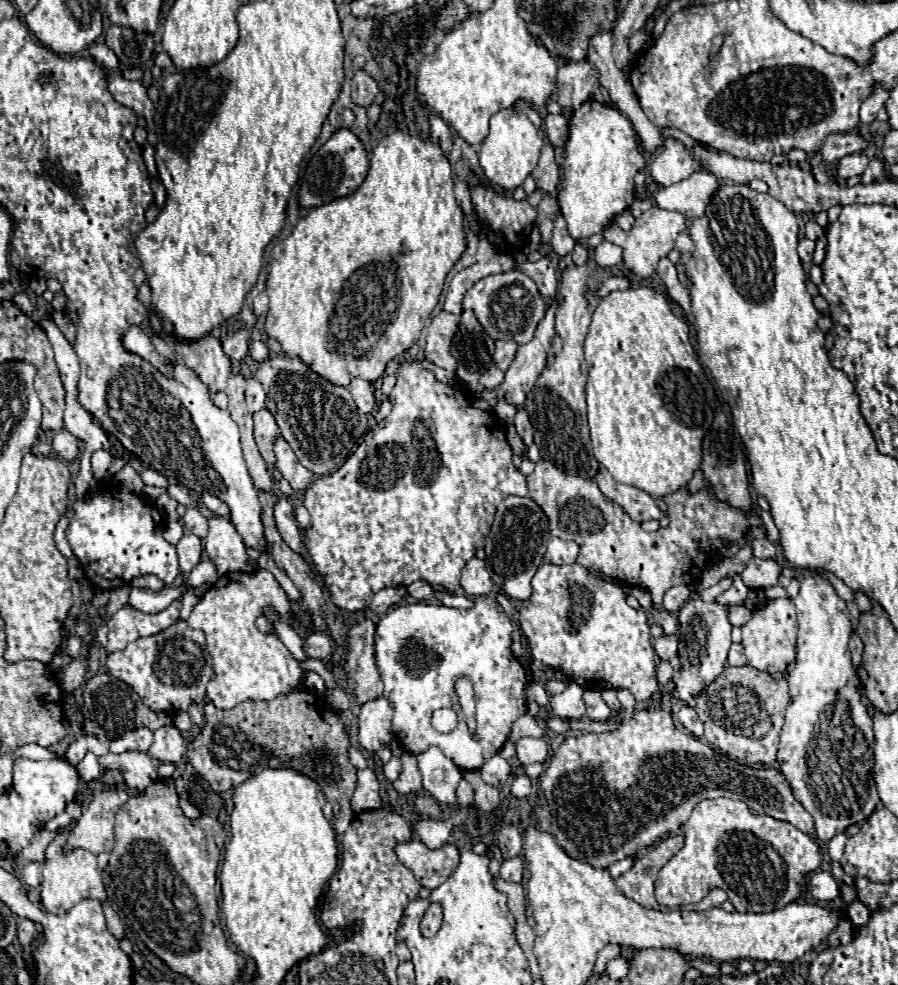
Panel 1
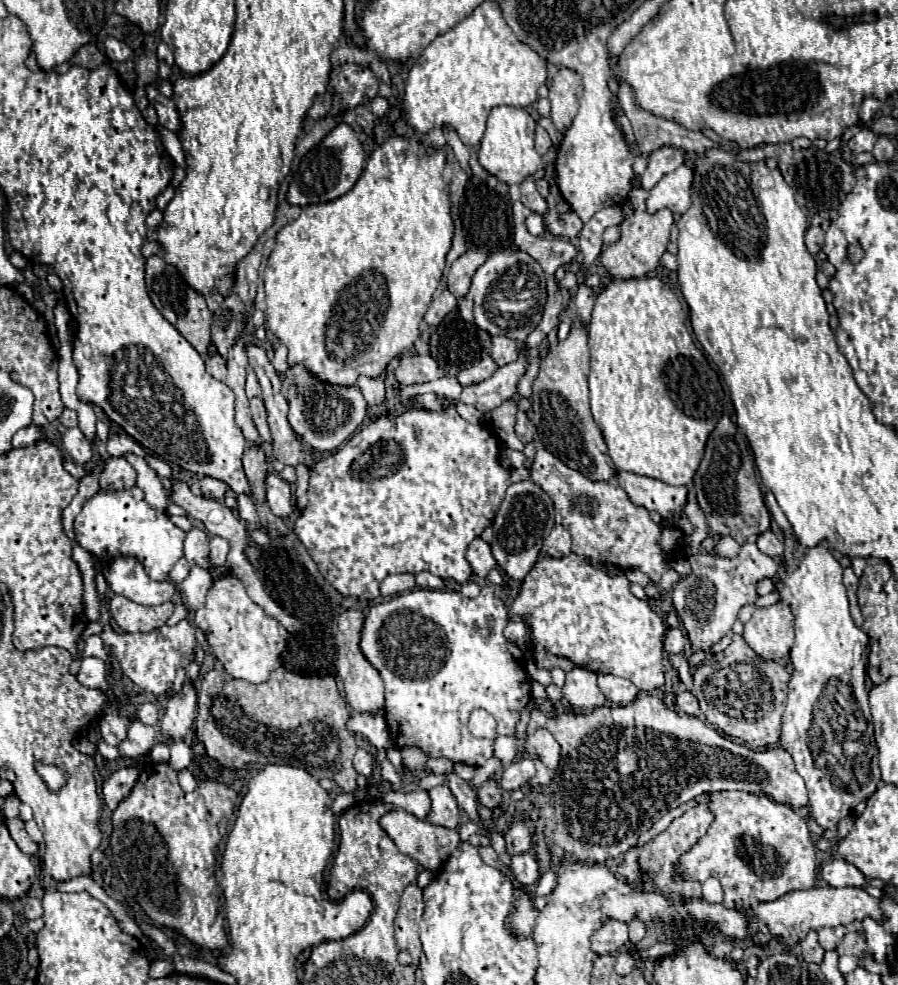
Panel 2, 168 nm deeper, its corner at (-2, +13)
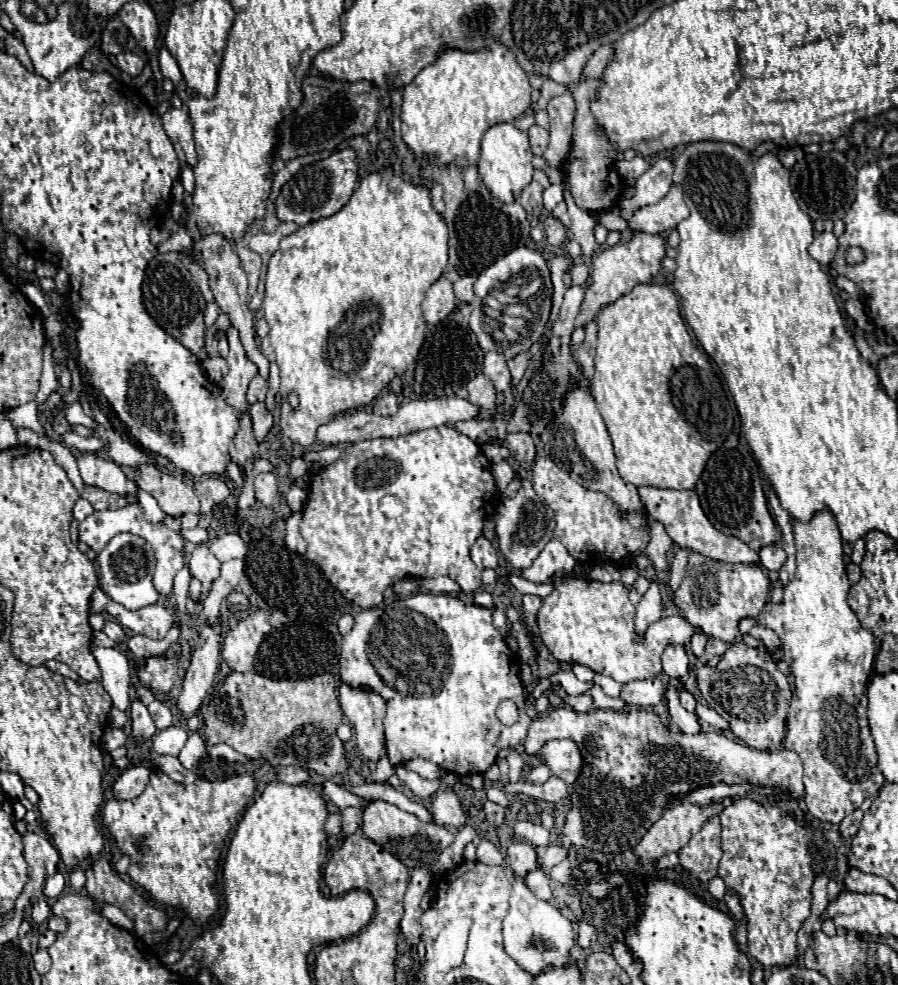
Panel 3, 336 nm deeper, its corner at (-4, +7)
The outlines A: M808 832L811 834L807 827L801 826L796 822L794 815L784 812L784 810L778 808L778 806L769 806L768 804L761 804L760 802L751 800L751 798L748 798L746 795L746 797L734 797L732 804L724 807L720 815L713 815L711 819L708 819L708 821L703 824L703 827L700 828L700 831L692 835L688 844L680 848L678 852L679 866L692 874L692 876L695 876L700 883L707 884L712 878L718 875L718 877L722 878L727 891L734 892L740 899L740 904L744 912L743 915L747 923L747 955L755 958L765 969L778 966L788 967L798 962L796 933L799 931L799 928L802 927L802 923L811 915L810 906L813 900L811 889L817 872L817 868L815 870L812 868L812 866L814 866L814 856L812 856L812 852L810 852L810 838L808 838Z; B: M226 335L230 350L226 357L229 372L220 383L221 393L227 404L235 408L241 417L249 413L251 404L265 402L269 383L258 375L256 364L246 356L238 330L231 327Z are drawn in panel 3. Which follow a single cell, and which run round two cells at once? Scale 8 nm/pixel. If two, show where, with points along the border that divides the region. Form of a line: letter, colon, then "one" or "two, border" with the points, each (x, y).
A: two, border (719, 815), (721, 855), (716, 868), (717, 874)
B: two, border (257, 375), (249, 381), (246, 388), (245, 399), (250, 404)

